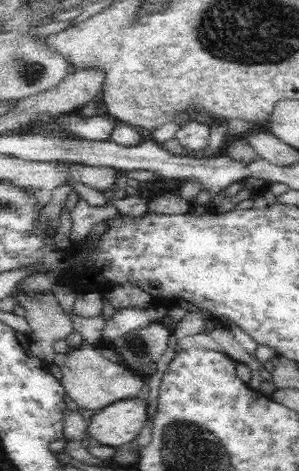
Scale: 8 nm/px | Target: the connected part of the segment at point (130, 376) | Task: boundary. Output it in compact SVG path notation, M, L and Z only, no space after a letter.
M55 283L52 286L57 300L63 310L69 315L73 324L74 331L82 338L81 348L74 350L67 356L67 360L61 366L62 377L60 382L64 387L66 395L75 402L81 409L99 410L108 404L125 400L131 397L143 395L147 387L147 377L139 371L135 371L125 364L125 361L113 362L101 356L98 351L98 345L102 336L102 330L105 326L105 321L102 314L97 317L82 317L73 314L73 306L76 300L78 290L74 289L69 284Z

